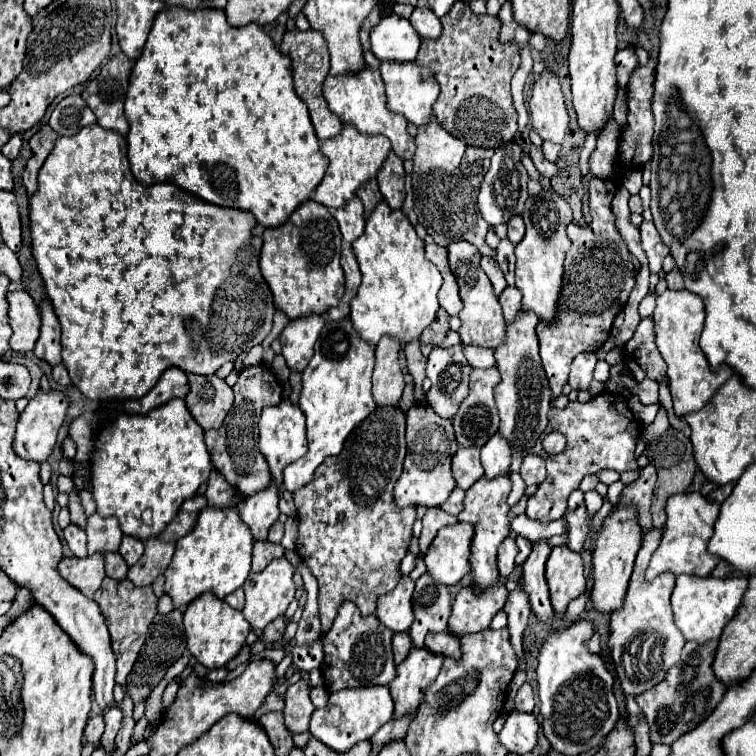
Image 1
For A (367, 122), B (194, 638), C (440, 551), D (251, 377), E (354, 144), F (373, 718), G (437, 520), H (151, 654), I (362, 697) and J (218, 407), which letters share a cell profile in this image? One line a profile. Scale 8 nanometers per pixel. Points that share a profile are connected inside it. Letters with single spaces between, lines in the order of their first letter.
A
B
C
D
E
F I
G
H
J

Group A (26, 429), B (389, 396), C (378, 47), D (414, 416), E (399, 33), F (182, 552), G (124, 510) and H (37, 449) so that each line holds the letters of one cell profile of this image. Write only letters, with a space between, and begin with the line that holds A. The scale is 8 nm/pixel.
A H
B
C E
D
F
G

